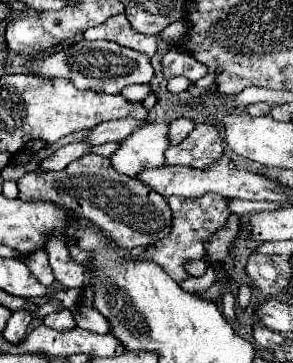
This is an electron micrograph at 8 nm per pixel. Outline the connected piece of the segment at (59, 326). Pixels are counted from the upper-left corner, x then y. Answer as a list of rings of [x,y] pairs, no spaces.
[[[62,309],[62,311],[50,313],[44,319],[44,325],[54,329],[54,331],[70,331],[70,329],[76,327],[76,321],[74,321],[74,317],[72,317],[72,313],[68,309]]]

